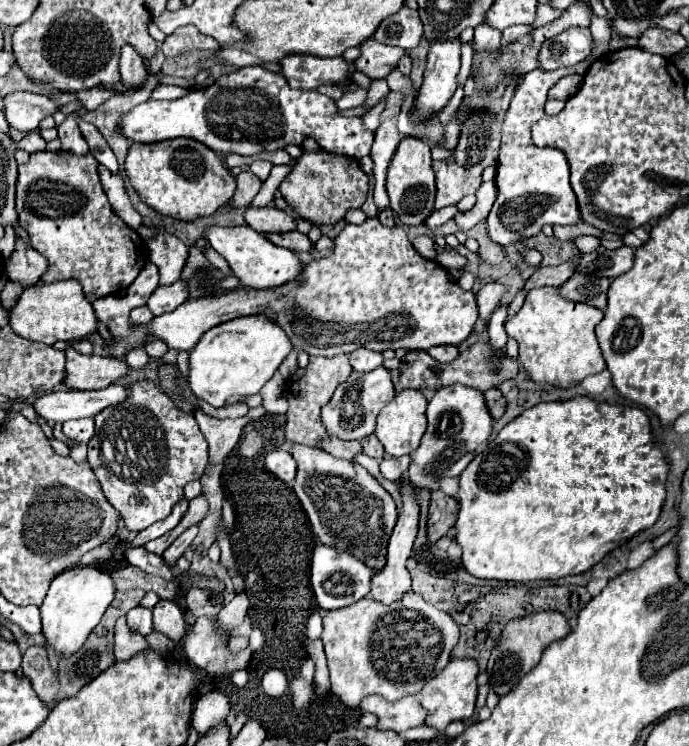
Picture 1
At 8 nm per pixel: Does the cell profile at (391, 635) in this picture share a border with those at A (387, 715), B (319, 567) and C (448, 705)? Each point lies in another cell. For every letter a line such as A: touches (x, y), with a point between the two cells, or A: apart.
A: touches (385, 698)
B: touches (346, 605)
C: touches (432, 676)

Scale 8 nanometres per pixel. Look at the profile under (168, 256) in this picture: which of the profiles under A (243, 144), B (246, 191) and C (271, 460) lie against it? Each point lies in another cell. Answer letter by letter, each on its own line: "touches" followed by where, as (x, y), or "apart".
A: apart
B: apart
C: apart

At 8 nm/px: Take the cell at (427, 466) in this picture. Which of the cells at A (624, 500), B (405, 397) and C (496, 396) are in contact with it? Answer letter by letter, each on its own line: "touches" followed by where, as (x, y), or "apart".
A: touches (482, 447)
B: touches (424, 431)
C: touches (487, 406)

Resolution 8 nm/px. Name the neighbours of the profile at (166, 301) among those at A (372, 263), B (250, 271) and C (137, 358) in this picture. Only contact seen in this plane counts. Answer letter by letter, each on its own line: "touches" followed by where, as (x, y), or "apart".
A: touches (173, 310)
B: apart
C: apart

